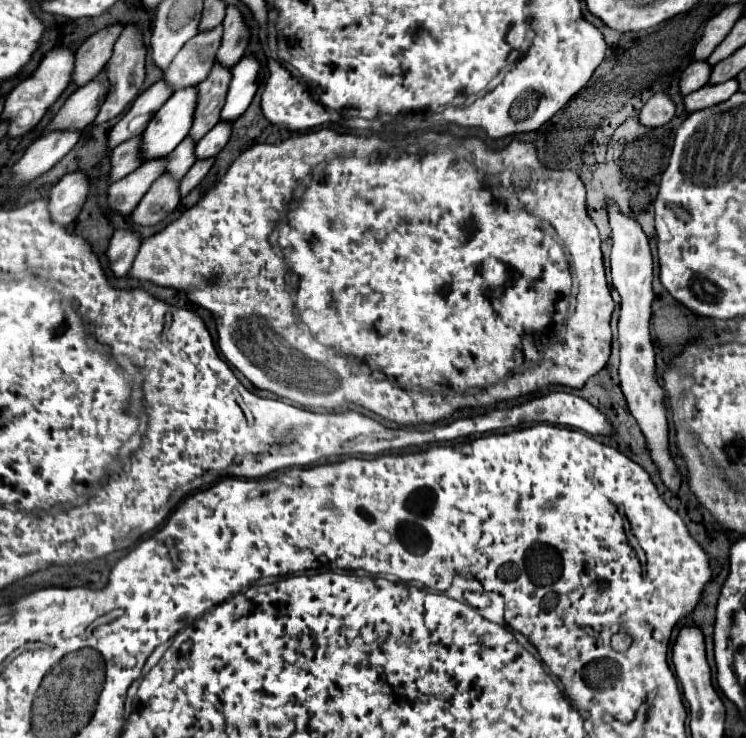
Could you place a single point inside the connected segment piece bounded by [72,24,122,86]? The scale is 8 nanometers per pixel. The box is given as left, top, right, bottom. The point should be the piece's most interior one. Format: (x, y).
(91, 57)

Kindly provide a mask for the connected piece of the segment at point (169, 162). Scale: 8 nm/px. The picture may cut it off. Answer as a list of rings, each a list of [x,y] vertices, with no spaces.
[[[184,138],[180,142],[180,146],[176,146],[176,150],[172,154],[168,154],[168,158],[166,158],[166,170],[164,172],[170,174],[174,180],[182,180],[184,174],[196,162],[192,158],[192,150],[194,150],[194,142],[188,142],[188,138]]]

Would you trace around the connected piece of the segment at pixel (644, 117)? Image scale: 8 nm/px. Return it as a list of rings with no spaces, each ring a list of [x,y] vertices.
[[[658,92],[644,104],[640,112],[640,124],[646,128],[664,126],[674,118],[674,112],[676,112],[674,102],[664,92]]]

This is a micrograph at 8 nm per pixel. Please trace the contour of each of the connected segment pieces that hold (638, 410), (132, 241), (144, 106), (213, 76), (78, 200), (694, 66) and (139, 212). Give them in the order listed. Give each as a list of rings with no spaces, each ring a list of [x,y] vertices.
[[[616,206],[608,208],[610,216],[610,228],[612,228],[612,282],[614,288],[622,296],[622,310],[620,310],[620,322],[618,322],[618,342],[620,342],[620,386],[628,400],[630,412],[638,420],[652,454],[652,460],[658,464],[660,476],[664,484],[678,492],[682,476],[670,456],[668,450],[668,420],[666,420],[666,408],[664,408],[664,390],[654,378],[654,348],[648,332],[650,322],[650,306],[654,300],[652,292],[652,254],[648,246],[648,238],[644,230],[640,228],[634,218],[624,216]]]
[[[116,230],[110,244],[108,244],[108,250],[106,250],[106,256],[108,256],[108,264],[110,264],[110,270],[116,278],[122,278],[128,274],[136,254],[138,254],[138,248],[140,248],[140,236],[132,230]]]
[[[164,80],[156,82],[152,88],[148,88],[146,92],[142,92],[134,104],[130,106],[130,110],[120,118],[120,122],[110,130],[110,138],[108,138],[108,150],[114,150],[116,146],[120,146],[122,142],[126,142],[128,138],[140,136],[148,122],[152,120],[152,116],[160,110],[160,106],[170,98],[172,94],[168,94],[168,86],[164,86]]]
[[[214,64],[208,78],[204,82],[200,82],[194,122],[192,122],[192,130],[188,134],[194,142],[198,142],[202,136],[206,136],[206,132],[210,132],[218,124],[216,114],[220,112],[220,106],[224,106],[230,78],[232,78],[230,70],[220,70],[220,66]]]
[[[82,172],[66,174],[56,186],[52,186],[48,196],[48,212],[52,222],[60,226],[70,226],[88,196],[88,180]]]
[[[692,62],[690,66],[686,66],[680,74],[680,82],[678,82],[678,90],[680,96],[690,94],[692,90],[702,88],[708,82],[708,74],[712,72],[712,68],[708,68],[706,62]]]
[[[162,174],[140,200],[130,220],[136,226],[156,226],[178,206],[178,202],[178,182],[172,182],[172,178],[164,178]]]

